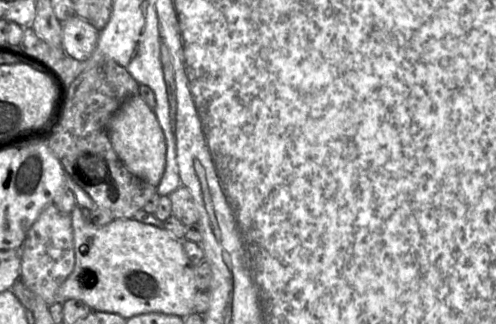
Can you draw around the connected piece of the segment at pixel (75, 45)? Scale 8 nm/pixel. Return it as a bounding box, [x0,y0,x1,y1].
[62,16,99,61]

